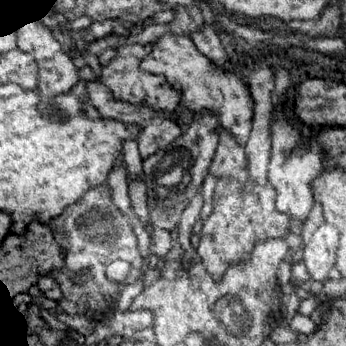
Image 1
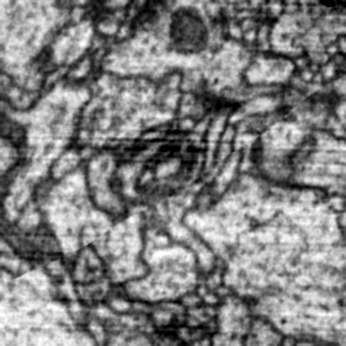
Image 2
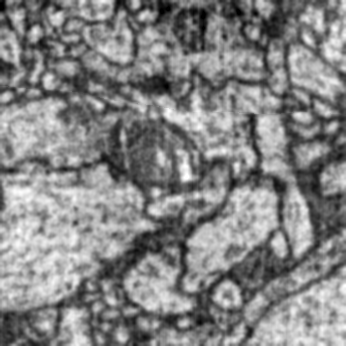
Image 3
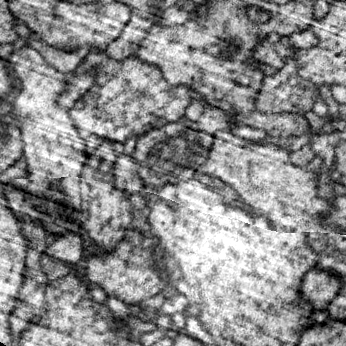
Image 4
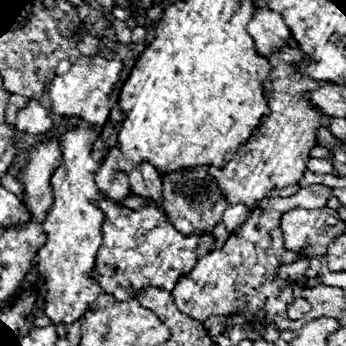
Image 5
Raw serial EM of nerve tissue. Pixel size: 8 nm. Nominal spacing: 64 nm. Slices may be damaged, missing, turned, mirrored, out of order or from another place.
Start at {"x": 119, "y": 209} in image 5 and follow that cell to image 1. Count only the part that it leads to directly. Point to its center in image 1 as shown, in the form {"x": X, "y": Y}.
{"x": 238, "y": 220}

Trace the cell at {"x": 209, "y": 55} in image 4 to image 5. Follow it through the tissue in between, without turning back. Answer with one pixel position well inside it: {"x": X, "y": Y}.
{"x": 240, "y": 277}

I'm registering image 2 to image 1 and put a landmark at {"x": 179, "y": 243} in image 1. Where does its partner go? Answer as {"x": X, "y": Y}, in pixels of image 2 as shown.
{"x": 193, "y": 118}

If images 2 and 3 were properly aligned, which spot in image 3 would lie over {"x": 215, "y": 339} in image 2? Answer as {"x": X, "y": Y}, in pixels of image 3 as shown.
{"x": 92, "y": 335}

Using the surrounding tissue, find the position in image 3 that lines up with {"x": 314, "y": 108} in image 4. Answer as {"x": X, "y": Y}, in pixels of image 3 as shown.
{"x": 83, "y": 38}

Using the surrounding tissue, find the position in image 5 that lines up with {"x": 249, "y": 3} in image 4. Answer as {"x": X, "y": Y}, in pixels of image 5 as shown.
{"x": 294, "y": 322}

